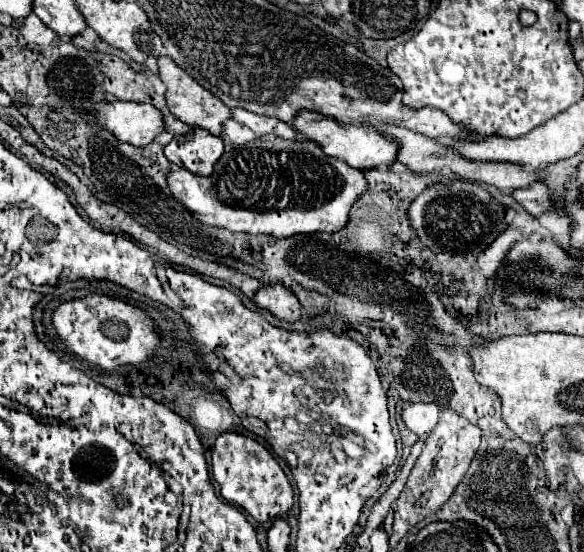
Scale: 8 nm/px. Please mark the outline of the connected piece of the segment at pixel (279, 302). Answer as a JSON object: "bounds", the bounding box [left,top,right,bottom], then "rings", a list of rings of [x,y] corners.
{"bounds":[254,283,300,321],"rings":[[[284,283],[262,285],[254,295],[254,303],[270,309],[278,319],[286,319],[286,321],[300,319],[300,301],[294,295],[294,291]]]}

